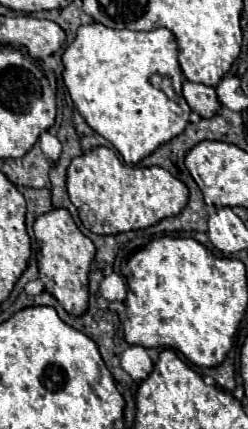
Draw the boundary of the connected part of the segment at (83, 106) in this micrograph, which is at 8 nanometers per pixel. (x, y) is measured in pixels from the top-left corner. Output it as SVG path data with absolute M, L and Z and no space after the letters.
M102 23L82 25L76 33L76 39L66 47L62 55L64 63L64 83L68 93L80 111L82 119L104 139L108 139L122 159L128 165L138 163L154 149L180 135L188 125L190 107L182 97L184 75L178 65L176 39L170 29L158 27L152 31L130 31L130 29L112 29Z

